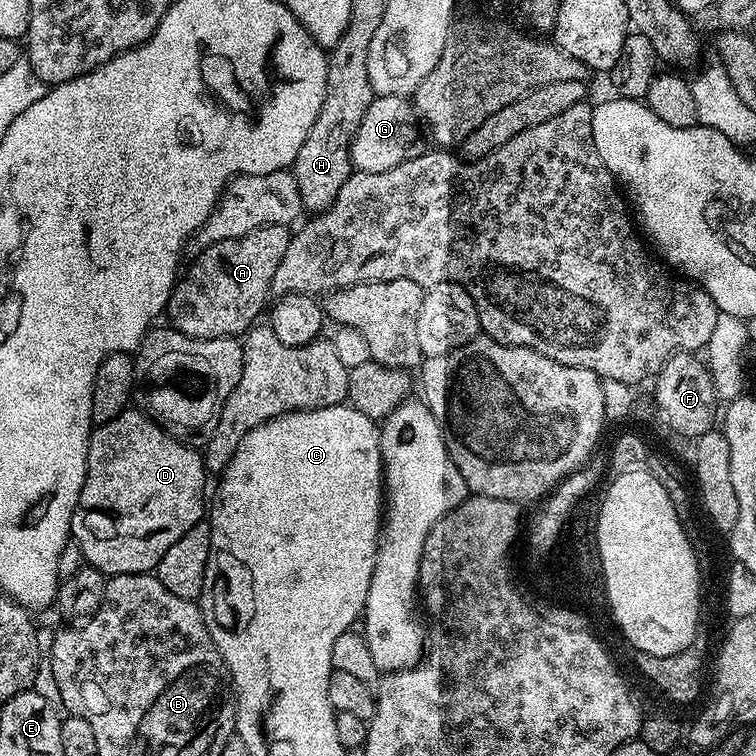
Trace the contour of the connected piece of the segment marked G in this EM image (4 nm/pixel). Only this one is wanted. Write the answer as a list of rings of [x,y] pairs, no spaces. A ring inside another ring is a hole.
[[[376,96],[362,114],[362,122],[358,122],[358,130],[354,134],[352,145],[348,147],[348,157],[352,159],[353,169],[366,174],[382,174],[382,170],[398,166],[413,151],[416,128],[418,129],[418,117],[409,97]]]

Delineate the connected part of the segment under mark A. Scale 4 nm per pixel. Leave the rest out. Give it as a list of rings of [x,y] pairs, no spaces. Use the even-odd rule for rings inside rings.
[[[275,224],[255,228],[242,238],[207,245],[203,249],[204,253],[189,266],[188,273],[185,276],[183,273],[177,279],[176,288],[172,291],[166,309],[167,319],[172,319],[171,327],[184,336],[193,336],[195,340],[213,340],[223,336],[236,338],[247,333],[248,329],[259,321],[256,319],[259,318],[264,303],[266,303],[265,308],[269,303],[274,270],[278,270],[278,262],[282,262],[292,238],[293,233],[289,225]]]

